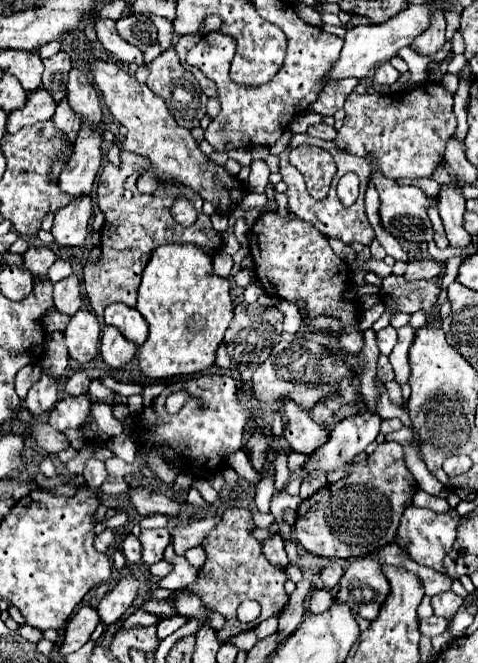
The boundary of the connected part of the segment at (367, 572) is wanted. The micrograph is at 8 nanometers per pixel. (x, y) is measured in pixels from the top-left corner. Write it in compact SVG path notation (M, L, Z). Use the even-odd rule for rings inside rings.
M367 555L345 571L339 583L337 597L351 605L353 613L365 619L377 619L381 605L389 595L389 581L385 579L377 557Z

